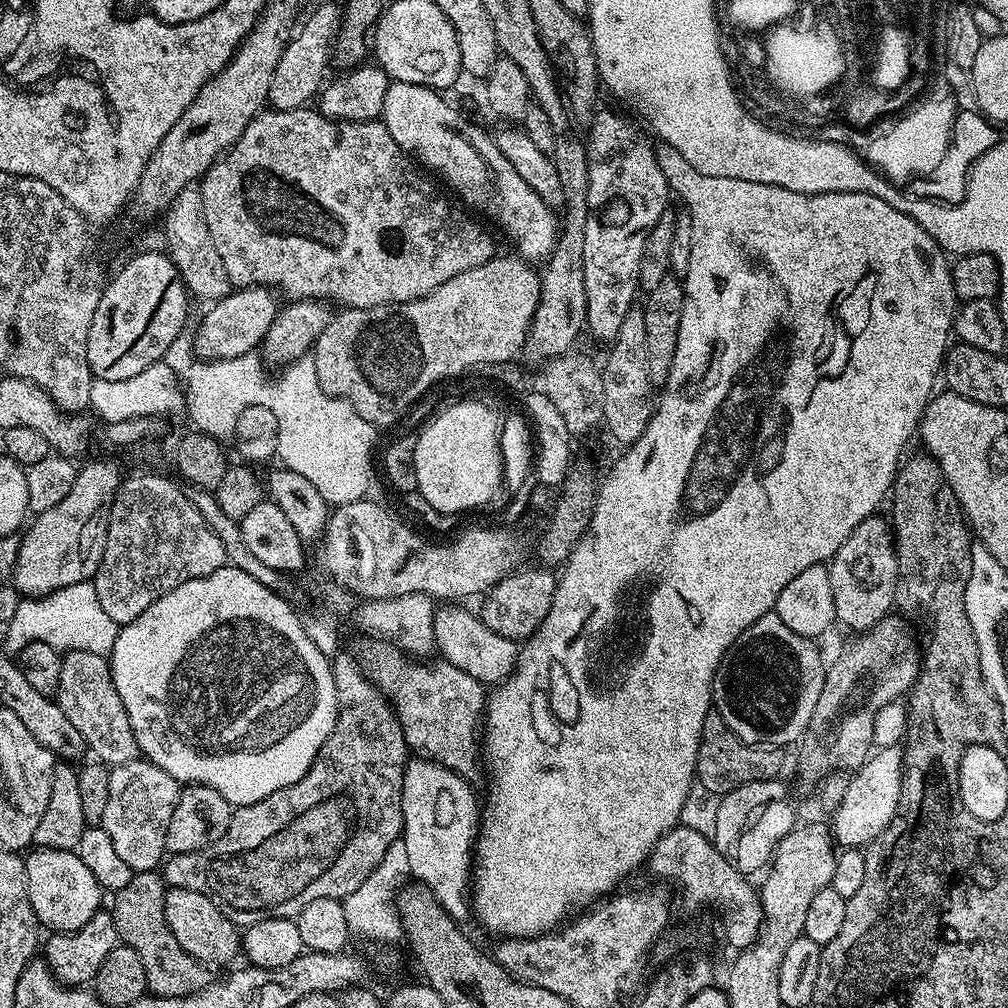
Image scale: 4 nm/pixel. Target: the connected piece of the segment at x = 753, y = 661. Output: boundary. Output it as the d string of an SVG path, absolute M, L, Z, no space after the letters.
M775 610L768 612L762 618L758 618L758 622L754 622L746 630L742 630L742 634L738 634L738 638L732 643L730 650L722 658L722 662L712 679L712 703L714 705L714 711L722 714L726 726L742 743L759 744L761 746L795 745L800 737L804 735L804 731L808 728L810 718L814 714L814 706L818 706L818 694L822 694L824 674L826 671L826 660L820 657L819 650L812 644L815 643L809 637L803 636L802 634L794 634L794 630L790 630L790 626L786 626L786 622L782 622L782 618L778 618Z

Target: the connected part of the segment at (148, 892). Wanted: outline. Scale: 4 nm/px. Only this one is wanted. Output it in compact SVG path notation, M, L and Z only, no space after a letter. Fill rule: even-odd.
M159 871L137 872L130 878L130 883L111 897L110 911L120 935L119 943L132 947L138 958L142 958L142 966L146 966L148 992L153 996L189 996L207 987L210 968L186 954L186 950L178 946L178 938L170 934L164 913L165 891L164 878Z

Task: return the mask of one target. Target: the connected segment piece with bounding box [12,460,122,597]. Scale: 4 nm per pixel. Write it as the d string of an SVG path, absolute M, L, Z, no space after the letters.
M96 460L86 465L84 468L82 466L77 471L74 486L70 488L70 493L66 494L65 498L62 499L61 502L58 502L57 506L52 506L50 510L39 512L35 515L35 518L33 519L35 521L31 524L26 534L23 534L21 537L19 552L17 554L17 562L13 572L12 584L20 595L23 597L43 597L50 593L54 593L59 589L64 589L66 586L89 581L95 577L97 568L101 562L102 554L105 550L106 530L108 529L108 506L112 504L114 497L116 497L116 492L120 488L121 483L122 475L120 476L120 470L114 463L108 460Z

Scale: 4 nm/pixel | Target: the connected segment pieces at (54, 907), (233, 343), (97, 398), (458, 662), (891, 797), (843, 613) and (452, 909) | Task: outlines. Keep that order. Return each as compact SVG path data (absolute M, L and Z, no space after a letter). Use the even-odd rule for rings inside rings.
M36 848L27 853L24 865L30 906L34 906L37 921L43 927L45 924L48 930L73 932L86 926L86 922L90 922L90 918L94 918L94 914L101 911L102 890L98 882L94 882L94 874L90 874L90 869L82 863L82 858L75 851Z
M236 288L215 301L212 308L200 320L200 325L194 331L194 352L201 361L211 362L238 358L247 352L256 352L266 338L266 330L270 330L270 322L274 322L278 311L277 297L273 289Z
M166 360L156 361L134 378L123 379L122 382L93 379L90 400L89 407L95 410L103 423L113 424L123 419L146 416L166 417L169 421L187 417L187 404L179 376L174 374Z
M440 606L434 618L434 638L439 655L449 664L458 666L470 678L485 686L499 686L516 668L517 641L502 638L490 630L475 611L467 612L460 606Z
M877 747L864 765L851 773L846 795L831 813L830 831L841 849L860 848L871 844L896 816L900 787L904 777L904 753L899 747Z
M880 514L866 517L852 531L850 538L846 538L842 546L838 546L826 567L830 574L830 594L834 594L836 620L844 623L852 634L868 631L893 611L898 562L892 530L885 517L884 520Z
M427 758L409 759L402 778L402 818L411 879L424 885L457 922L470 916L470 881L481 809L465 777Z

